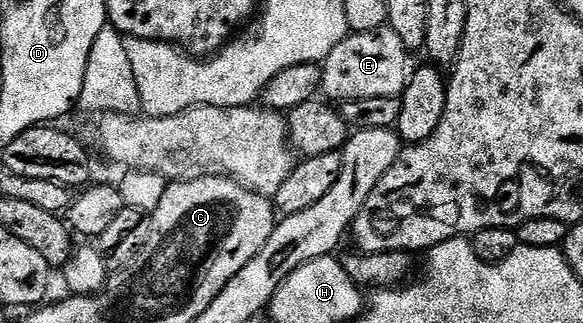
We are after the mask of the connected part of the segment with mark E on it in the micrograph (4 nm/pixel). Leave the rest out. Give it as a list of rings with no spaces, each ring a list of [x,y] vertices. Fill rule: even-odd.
[[[389,27],[371,33],[351,33],[343,41],[336,43],[326,60],[321,62],[321,92],[327,93],[325,96],[334,103],[352,99],[401,98],[408,80],[406,56],[406,44]]]

